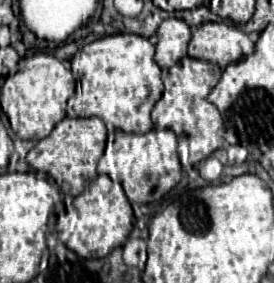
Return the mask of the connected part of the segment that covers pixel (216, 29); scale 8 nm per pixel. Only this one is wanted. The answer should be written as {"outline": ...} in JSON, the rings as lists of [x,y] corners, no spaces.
{"outline":[[[206,22],[194,28],[188,56],[218,64],[222,70],[254,52],[246,32],[229,22]]]}

